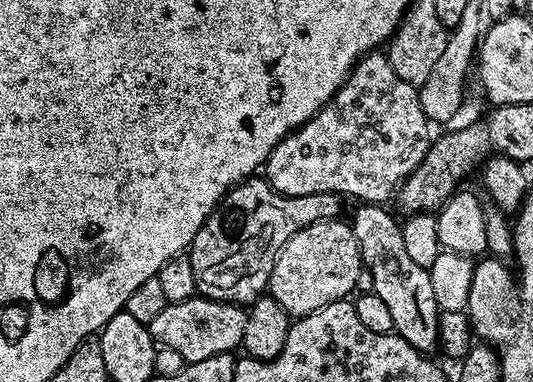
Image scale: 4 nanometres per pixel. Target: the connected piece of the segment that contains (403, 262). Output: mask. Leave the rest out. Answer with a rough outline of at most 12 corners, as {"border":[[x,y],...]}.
{"border":[[383,204],[349,218],[370,289],[394,333],[439,345],[431,271],[409,257]]}

